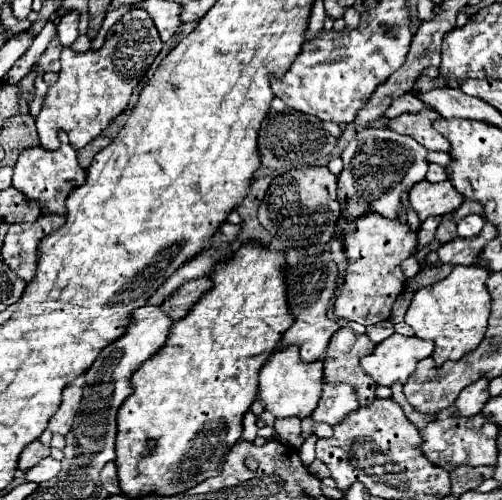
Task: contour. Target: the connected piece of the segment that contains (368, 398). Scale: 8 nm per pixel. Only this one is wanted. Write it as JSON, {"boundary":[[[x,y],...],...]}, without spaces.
{"boundary":[[[346,328],[338,330],[326,350],[324,380],[332,384],[350,382],[356,388],[360,406],[372,404],[376,398],[376,382],[360,368],[360,358],[372,352],[374,344],[366,334],[356,334]]]}

